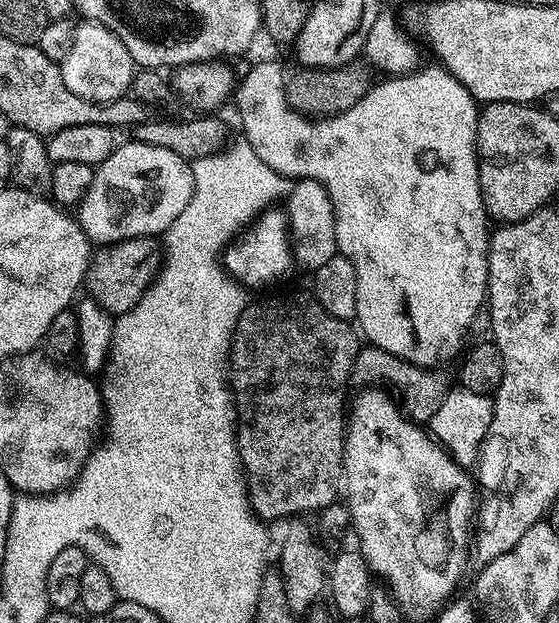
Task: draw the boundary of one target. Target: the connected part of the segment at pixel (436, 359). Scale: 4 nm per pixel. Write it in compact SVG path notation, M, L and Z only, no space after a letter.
M261 61L258 65L253 65L245 73L245 78L240 78L239 84L235 89L235 99L237 97L237 113L241 116L241 129L244 140L248 141L250 147L255 151L255 155L259 155L259 159L263 159L263 163L267 163L267 167L271 167L277 173L286 179L300 179L302 177L310 177L319 182L328 191L329 197L333 203L333 214L335 215L335 239L340 256L351 259L351 267L355 267L355 279L357 280L357 315L356 324L359 326L360 332L363 334L364 340L368 344L379 347L383 351L387 351L391 355L395 355L399 359L409 361L412 365L422 367L437 367L433 365L445 365L449 360L460 358L463 353L461 344L465 341L465 336L469 333L469 328L473 325L473 320L477 317L477 312L482 312L483 306L487 301L487 290L489 288L489 238L491 236L490 226L485 226L487 222L487 214L485 212L485 201L481 197L481 184L479 183L479 167L477 166L477 119L479 116L478 102L465 90L465 85L459 83L459 79L455 79L455 75L449 73L449 70L440 64L418 67L413 72L405 76L390 76L385 79L382 85L374 84L364 95L363 99L359 99L359 103L355 103L355 107L351 107L346 113L337 113L333 117L324 117L322 119L308 119L304 114L294 112L289 105L289 100L285 98L285 86L283 77L277 74L277 65L273 61Z

